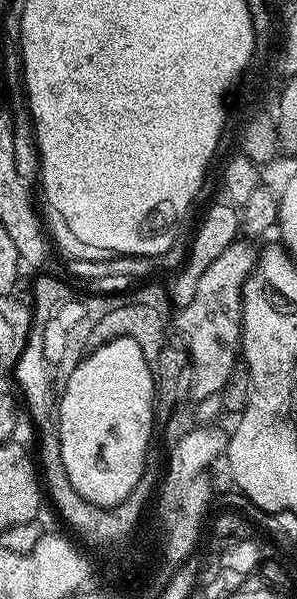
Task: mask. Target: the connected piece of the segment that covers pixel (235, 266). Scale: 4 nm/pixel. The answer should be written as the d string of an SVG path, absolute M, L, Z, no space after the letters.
M240 237L201 273L201 281L197 281L197 293L189 305L178 308L179 335L183 338L185 352L189 360L189 381L191 377L192 400L207 399L211 395L219 395L223 387L234 373L237 360L241 355L241 340L243 338L243 282L251 276L255 263L259 260L259 251L246 238Z

